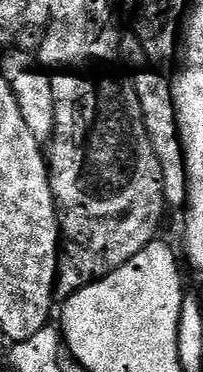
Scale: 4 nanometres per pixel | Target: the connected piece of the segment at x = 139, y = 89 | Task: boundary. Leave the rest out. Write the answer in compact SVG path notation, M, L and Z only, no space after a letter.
M158 71L138 73L132 77L134 93L142 108L144 127L148 131L148 139L152 143L152 151L156 159L160 159L162 178L164 179L164 195L166 204L171 210L181 210L186 203L186 163L182 152L182 139L178 136L178 112L174 106L174 90L171 82L165 81Z

